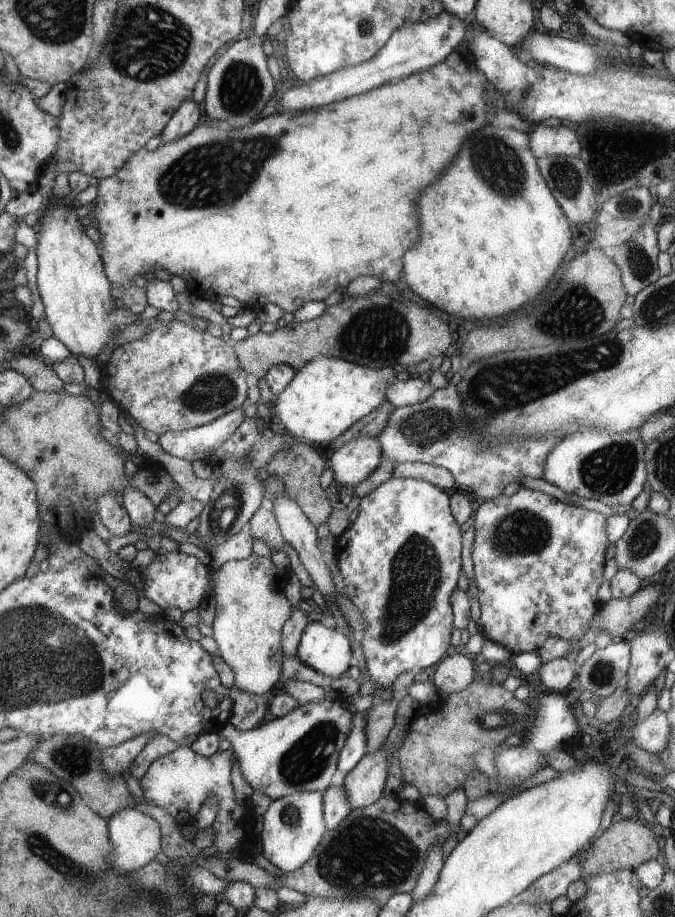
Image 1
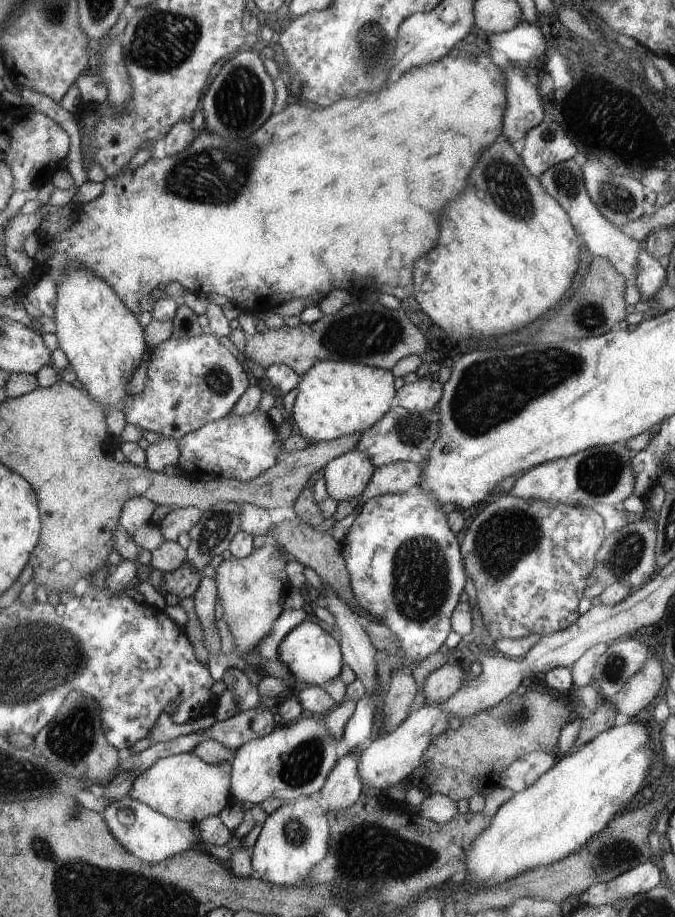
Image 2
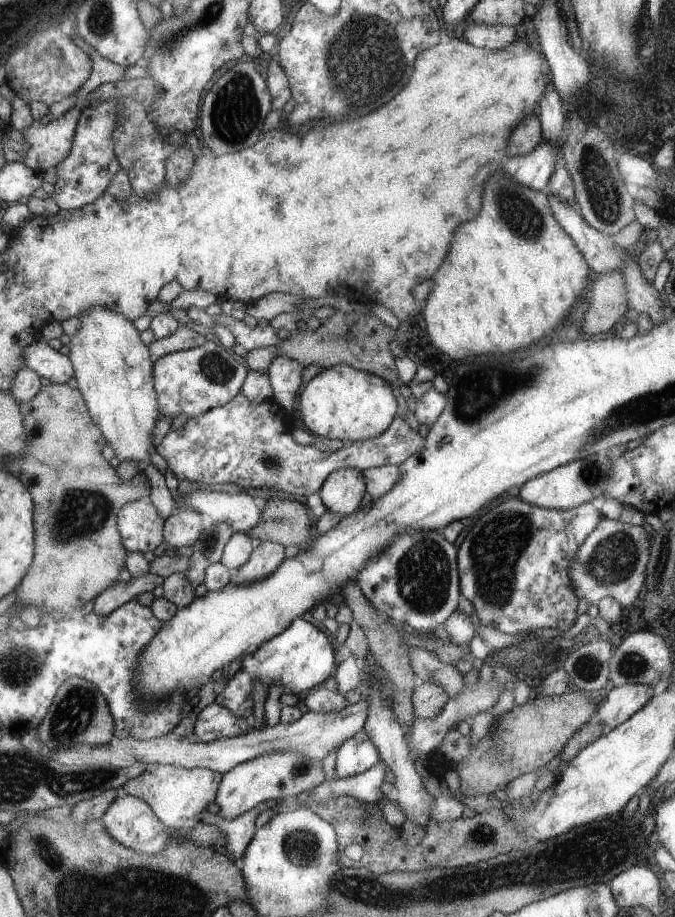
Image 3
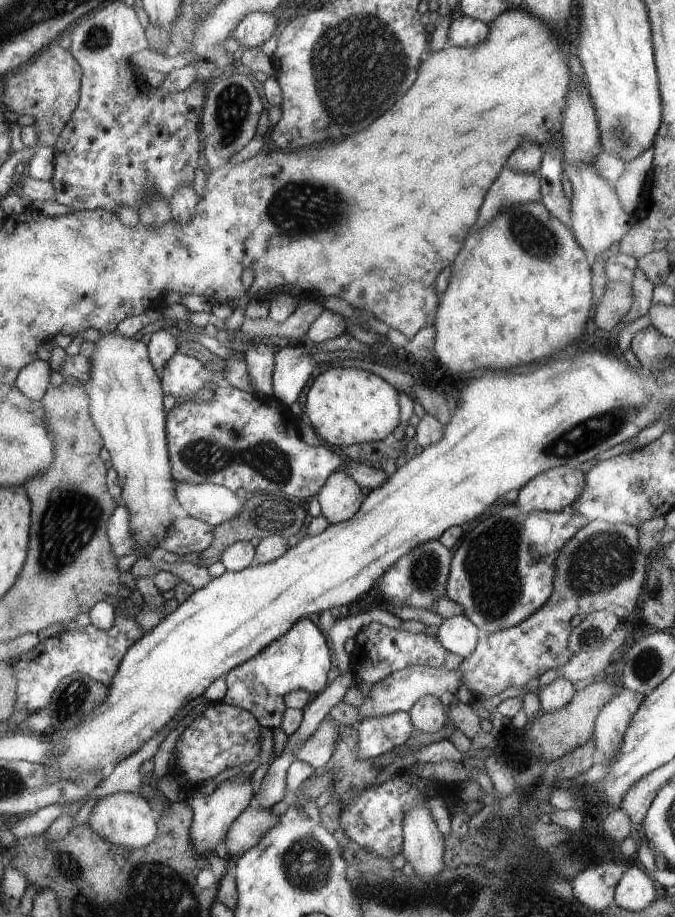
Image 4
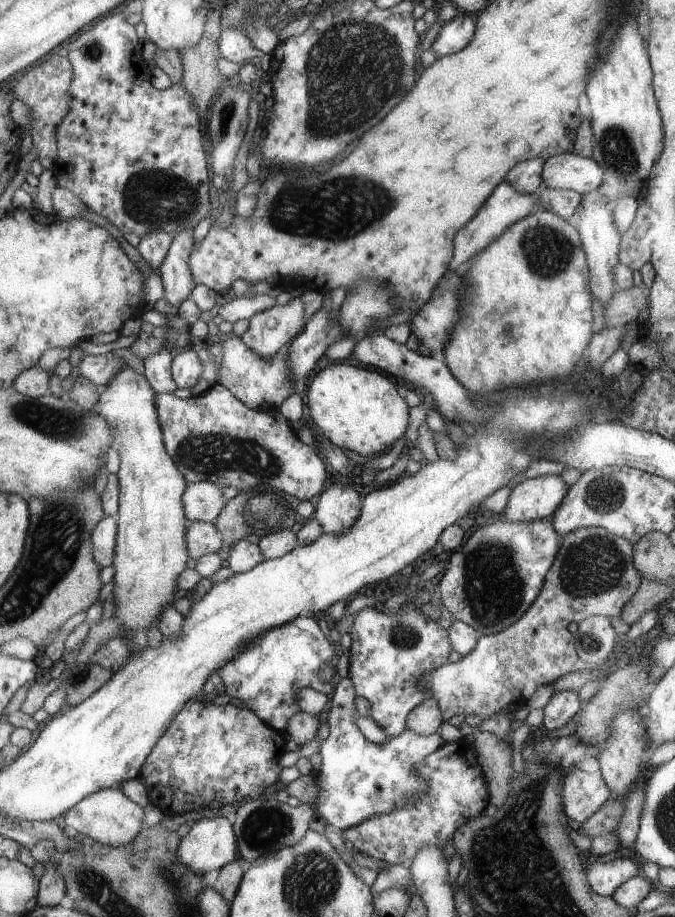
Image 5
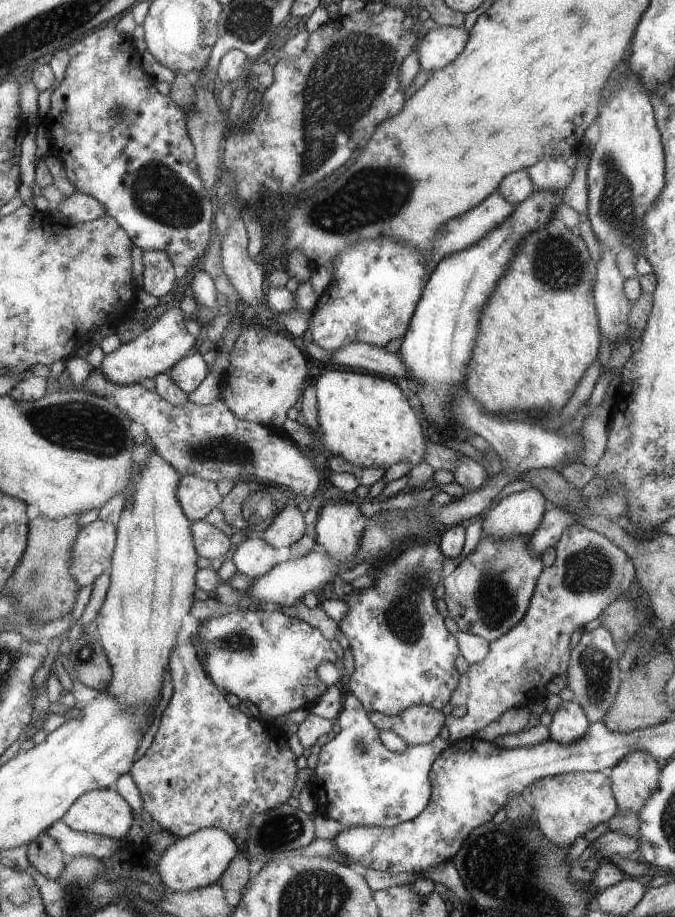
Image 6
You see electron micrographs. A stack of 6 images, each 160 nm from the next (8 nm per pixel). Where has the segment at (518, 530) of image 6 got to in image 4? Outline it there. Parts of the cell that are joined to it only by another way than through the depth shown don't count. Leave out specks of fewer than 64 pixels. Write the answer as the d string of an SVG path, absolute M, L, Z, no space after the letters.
M567 466L537 474L519 490L516 506L526 514L534 511L560 512L582 492L584 475L579 469Z

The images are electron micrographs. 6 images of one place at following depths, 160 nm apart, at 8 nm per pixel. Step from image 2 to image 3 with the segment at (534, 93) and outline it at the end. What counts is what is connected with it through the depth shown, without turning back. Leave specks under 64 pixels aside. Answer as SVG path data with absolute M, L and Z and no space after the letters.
M536 115L526 117L510 136L508 157L521 157L530 154L535 147L543 142L541 120Z

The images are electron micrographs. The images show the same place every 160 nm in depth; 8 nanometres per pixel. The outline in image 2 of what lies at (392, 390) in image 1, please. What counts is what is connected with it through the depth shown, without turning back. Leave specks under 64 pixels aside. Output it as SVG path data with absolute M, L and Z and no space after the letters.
M432 378L428 380L418 379L412 384L405 384L398 390L397 395L397 399L400 400L397 406L400 406L406 412L425 413L426 411L432 411L440 402L443 395L443 385Z

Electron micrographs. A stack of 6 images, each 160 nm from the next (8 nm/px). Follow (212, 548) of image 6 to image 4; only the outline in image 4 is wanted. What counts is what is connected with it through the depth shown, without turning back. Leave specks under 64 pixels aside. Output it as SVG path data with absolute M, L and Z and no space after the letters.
M174 518L165 537L158 540L157 547L179 556L185 554L201 554L213 541L213 526L196 518Z

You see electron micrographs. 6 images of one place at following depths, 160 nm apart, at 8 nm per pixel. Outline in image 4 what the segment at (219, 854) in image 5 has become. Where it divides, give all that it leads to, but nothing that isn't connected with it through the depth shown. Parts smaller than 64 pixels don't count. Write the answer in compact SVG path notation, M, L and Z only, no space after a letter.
M252 775L249 781L239 783L236 779L233 783L226 783L224 786L217 786L215 792L210 796L202 794L193 789L187 792L187 804L193 808L192 838L198 854L223 854L226 834L240 815L254 803L254 792L251 786Z

